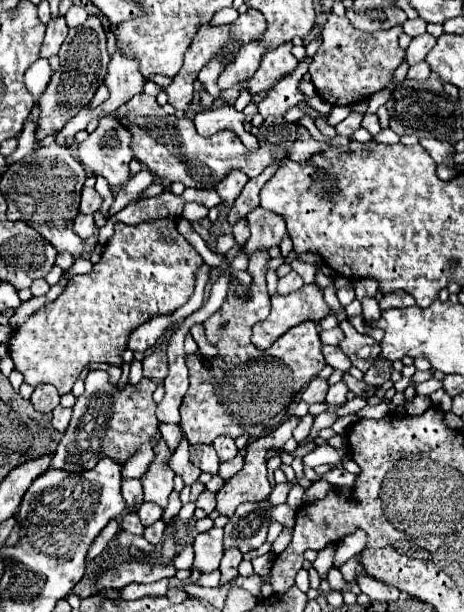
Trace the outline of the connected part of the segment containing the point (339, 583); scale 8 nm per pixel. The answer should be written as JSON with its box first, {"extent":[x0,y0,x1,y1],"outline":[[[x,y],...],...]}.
{"extent":[327,567,356,590],"outline":[[[332,567],[330,569],[330,575],[327,576],[329,585],[331,589],[334,590],[342,590],[343,588],[347,588],[349,586],[347,585],[356,585],[356,581],[354,580],[354,583],[347,583],[343,576],[342,573],[340,572],[340,570],[336,567]]]}

